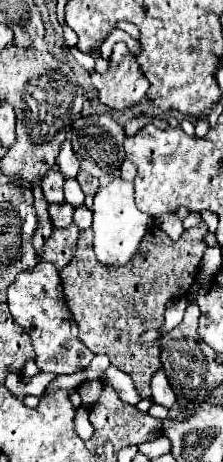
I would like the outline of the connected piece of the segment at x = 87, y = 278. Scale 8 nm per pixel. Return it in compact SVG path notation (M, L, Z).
M200 223L184 231L178 241L172 241L162 229L152 227L148 229L148 235L144 235L144 241L130 263L108 267L96 259L92 239L86 239L86 231L80 231L74 259L60 271L68 307L72 307L74 321L78 323L80 341L92 353L108 355L114 367L128 373L142 399L150 397L150 379L160 369L160 345L158 341L142 343L140 335L164 325L164 309L168 301L188 295L206 249L202 243L204 233L206 225Z

